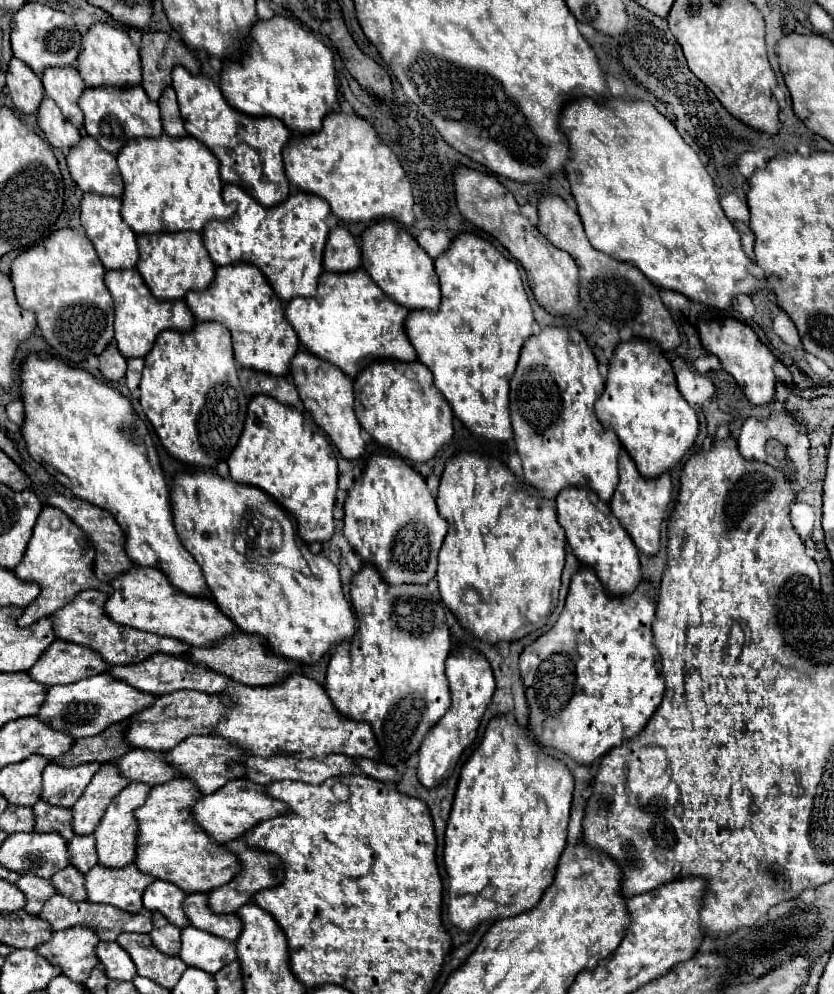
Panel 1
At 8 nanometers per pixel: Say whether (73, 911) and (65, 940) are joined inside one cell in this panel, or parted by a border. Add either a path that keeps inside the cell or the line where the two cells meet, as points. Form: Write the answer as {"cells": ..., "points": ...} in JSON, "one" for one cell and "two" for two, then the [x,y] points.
{"cells":"two","points":[[54,933],[74,927],[89,927],[92,928],[92,931],[96,932],[96,935],[99,936],[99,938],[102,941]]}

